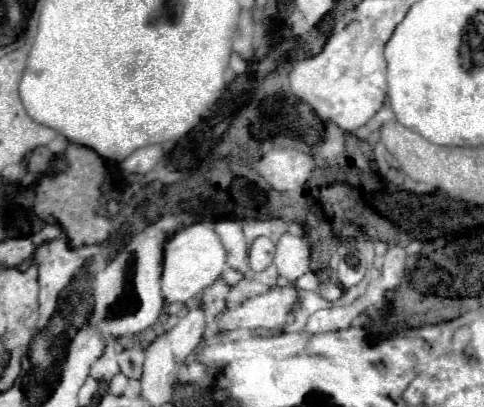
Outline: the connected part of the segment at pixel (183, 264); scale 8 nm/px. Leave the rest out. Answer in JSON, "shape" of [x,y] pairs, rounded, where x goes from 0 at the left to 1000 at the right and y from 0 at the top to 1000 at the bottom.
{"shape":[[[405,545],[372,570],[339,609],[339,658],[335,658],[335,722],[343,742],[393,742],[421,708],[455,683],[467,654],[467,614],[442,565],[438,545]]]}

